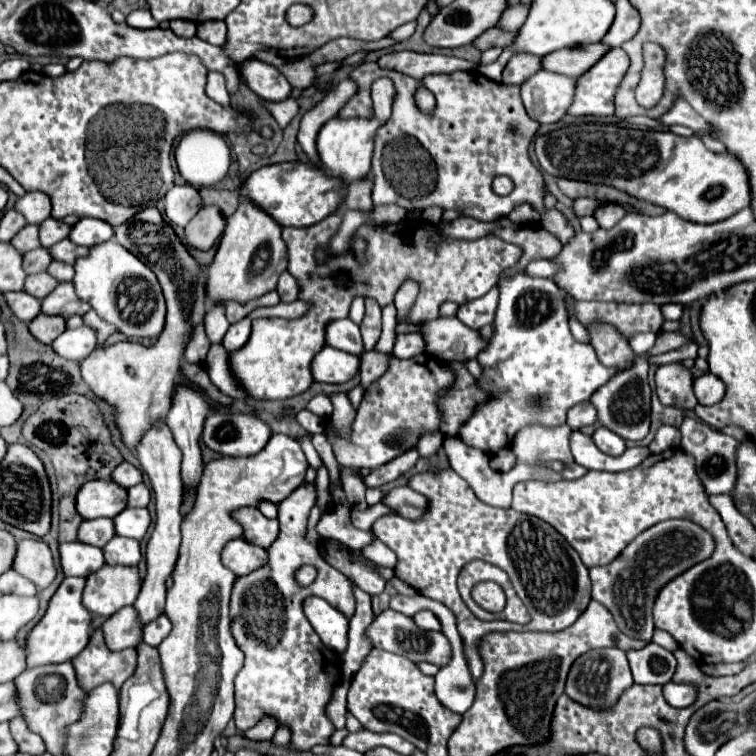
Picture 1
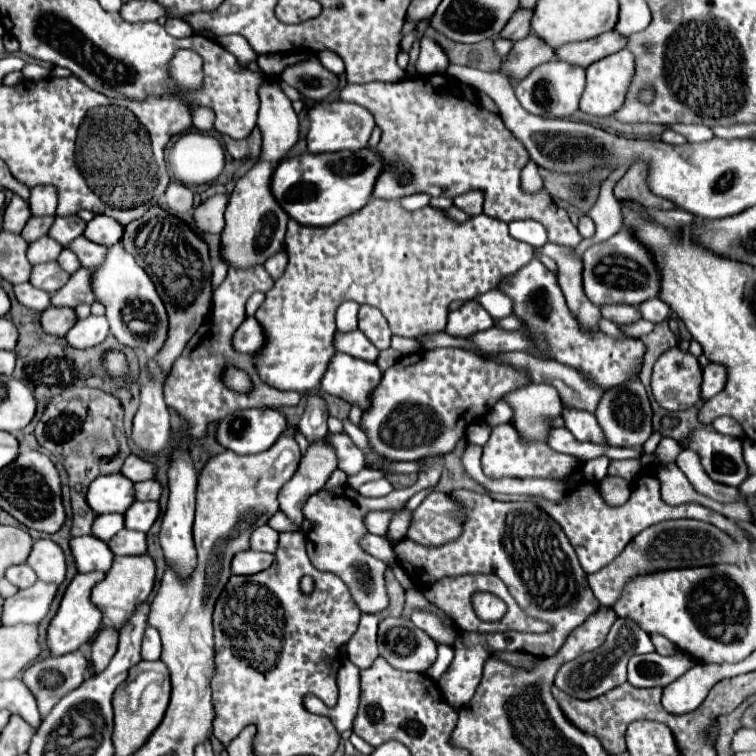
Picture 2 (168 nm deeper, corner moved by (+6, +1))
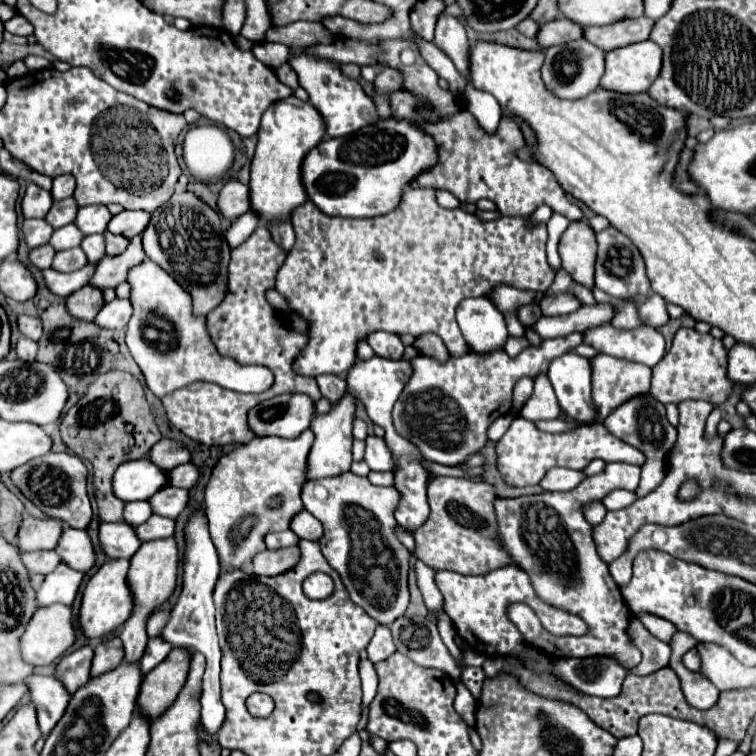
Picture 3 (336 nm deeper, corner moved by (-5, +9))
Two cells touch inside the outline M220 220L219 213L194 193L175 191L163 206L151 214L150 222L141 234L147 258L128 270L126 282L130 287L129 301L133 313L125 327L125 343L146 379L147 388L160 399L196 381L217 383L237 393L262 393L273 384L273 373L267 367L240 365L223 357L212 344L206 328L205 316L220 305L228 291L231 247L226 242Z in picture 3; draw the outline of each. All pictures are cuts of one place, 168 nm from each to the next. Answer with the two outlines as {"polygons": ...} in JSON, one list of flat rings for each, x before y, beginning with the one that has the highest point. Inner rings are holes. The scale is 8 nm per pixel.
{"polygons":[[[175,191,163,206,151,214,141,234,142,248,148,259,164,269,192,299,193,315,208,316,224,300,228,291,227,270,231,247,222,231,221,218,209,205,190,191]],[[146,258,128,270,129,301,133,307,125,327,125,343,140,367,147,388,156,397,168,396,196,381,217,383,237,393,262,393,273,384,273,373,260,365,240,365,223,357,206,328,206,318,193,315,192,299,164,269]]]}

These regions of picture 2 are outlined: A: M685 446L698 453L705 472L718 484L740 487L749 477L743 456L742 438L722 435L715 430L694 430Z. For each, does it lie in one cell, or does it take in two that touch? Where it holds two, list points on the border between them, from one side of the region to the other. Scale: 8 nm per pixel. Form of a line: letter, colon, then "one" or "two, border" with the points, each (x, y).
A: one

